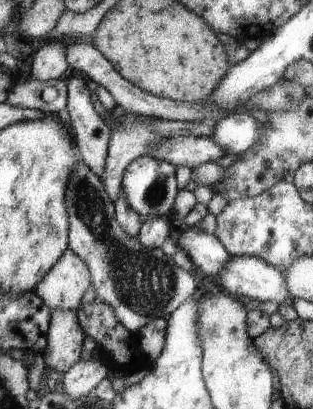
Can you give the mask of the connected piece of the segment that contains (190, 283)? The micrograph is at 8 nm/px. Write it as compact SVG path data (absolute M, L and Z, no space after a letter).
M82 160L74 166L74 172L70 174L69 194L66 203L70 210L70 232L69 246L74 254L85 259L92 275L92 283L96 289L96 298L100 298L104 304L112 306L116 313L118 322L130 332L138 335L141 328L156 320L156 318L167 318L188 298L197 296L201 291L197 288L196 280L190 272L176 266L173 258L168 258L161 248L149 248L142 246L138 238L134 238L117 221L116 204L106 191L105 184L93 170Z

